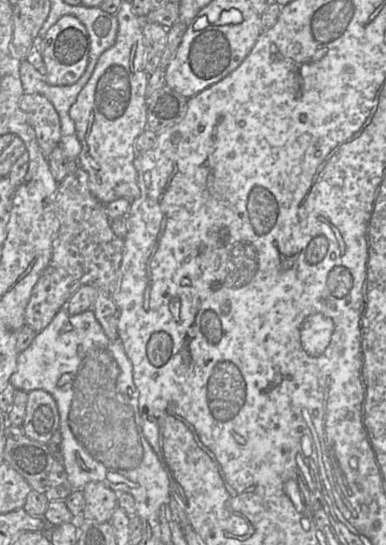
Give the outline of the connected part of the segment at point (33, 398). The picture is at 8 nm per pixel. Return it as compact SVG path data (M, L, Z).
M42 389L28 392L26 414L21 425L25 435L46 444L59 426L60 416L53 396Z

